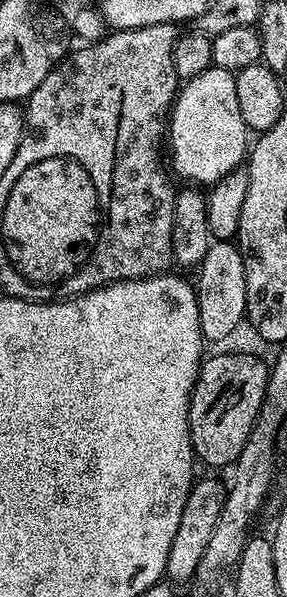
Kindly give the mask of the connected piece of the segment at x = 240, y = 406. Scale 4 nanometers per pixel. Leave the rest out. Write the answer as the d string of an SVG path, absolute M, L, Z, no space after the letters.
M219 352L216 356L208 355L199 365L199 373L189 398L189 434L195 455L202 463L204 460L211 468L230 469L239 459L241 450L245 450L245 442L261 414L261 406L267 393L268 375L268 361L263 361L251 352Z

